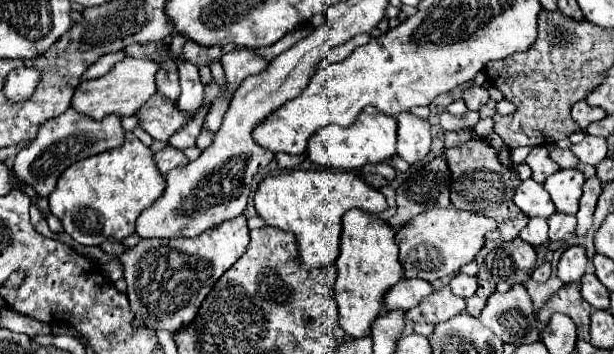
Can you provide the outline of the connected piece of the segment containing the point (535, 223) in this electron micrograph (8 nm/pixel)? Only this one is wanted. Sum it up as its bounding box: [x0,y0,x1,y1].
[521,218,549,246]

